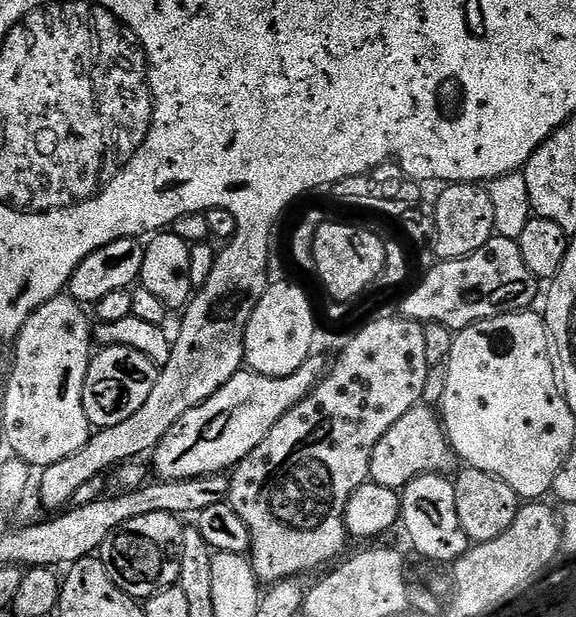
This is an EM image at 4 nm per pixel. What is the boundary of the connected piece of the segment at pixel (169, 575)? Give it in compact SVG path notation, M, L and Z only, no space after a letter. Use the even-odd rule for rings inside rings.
M159 513L158 515L141 515L139 519L130 519L130 523L122 523L108 536L106 543L98 550L98 556L103 561L110 579L126 595L137 599L147 599L166 587L177 584L180 579L180 552L182 551L182 535L185 526L180 525L181 518L175 513Z

